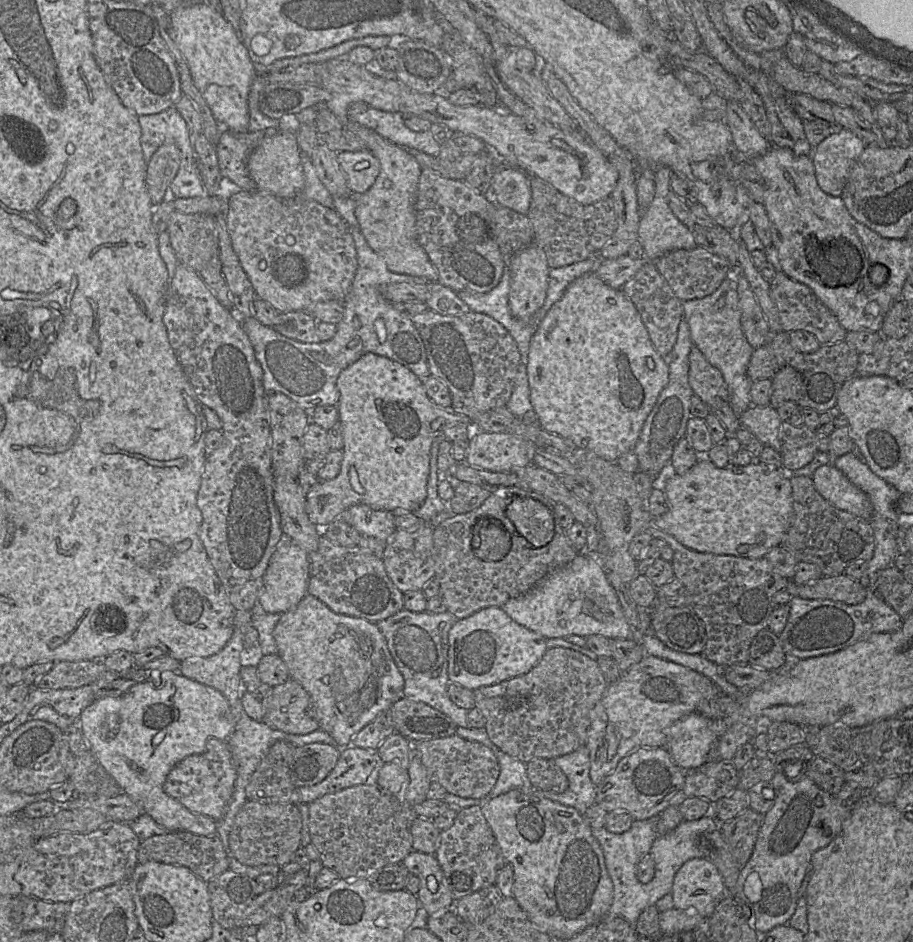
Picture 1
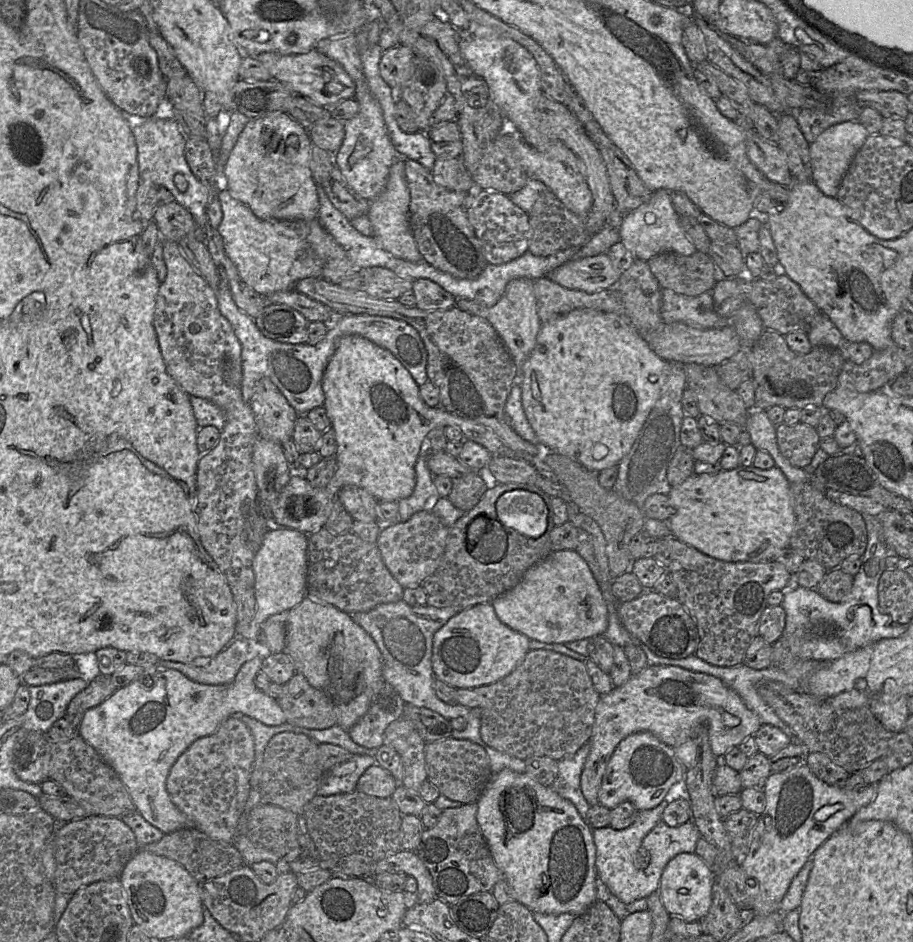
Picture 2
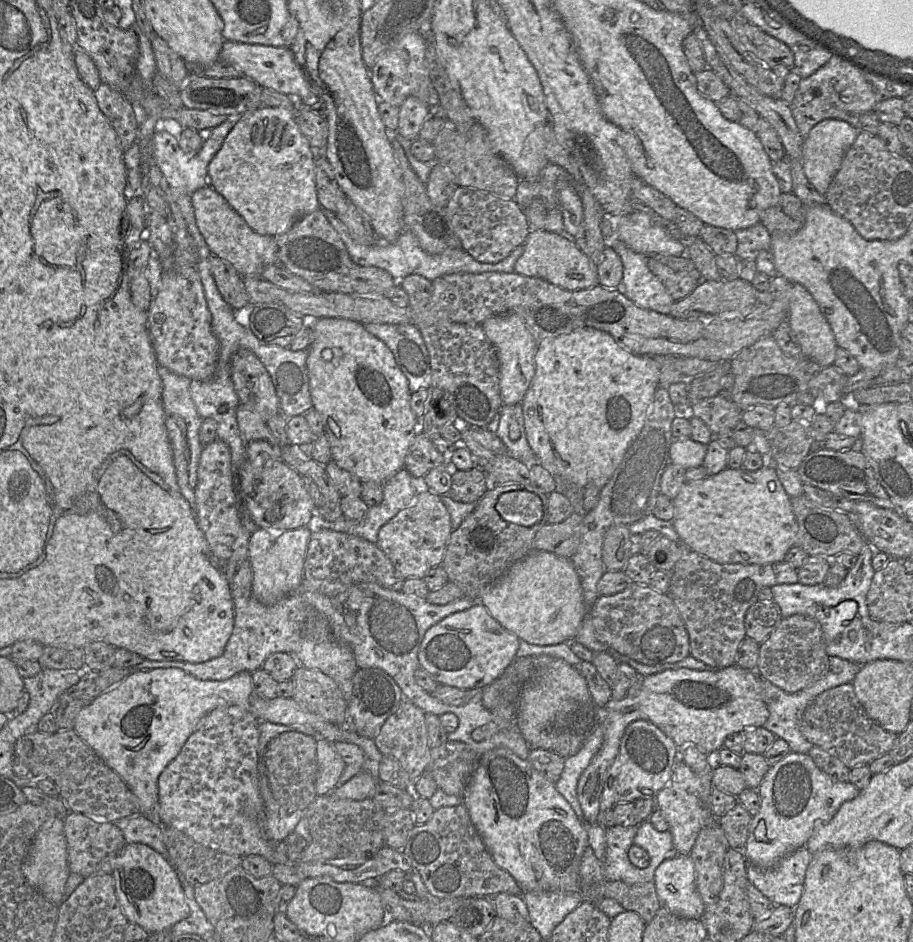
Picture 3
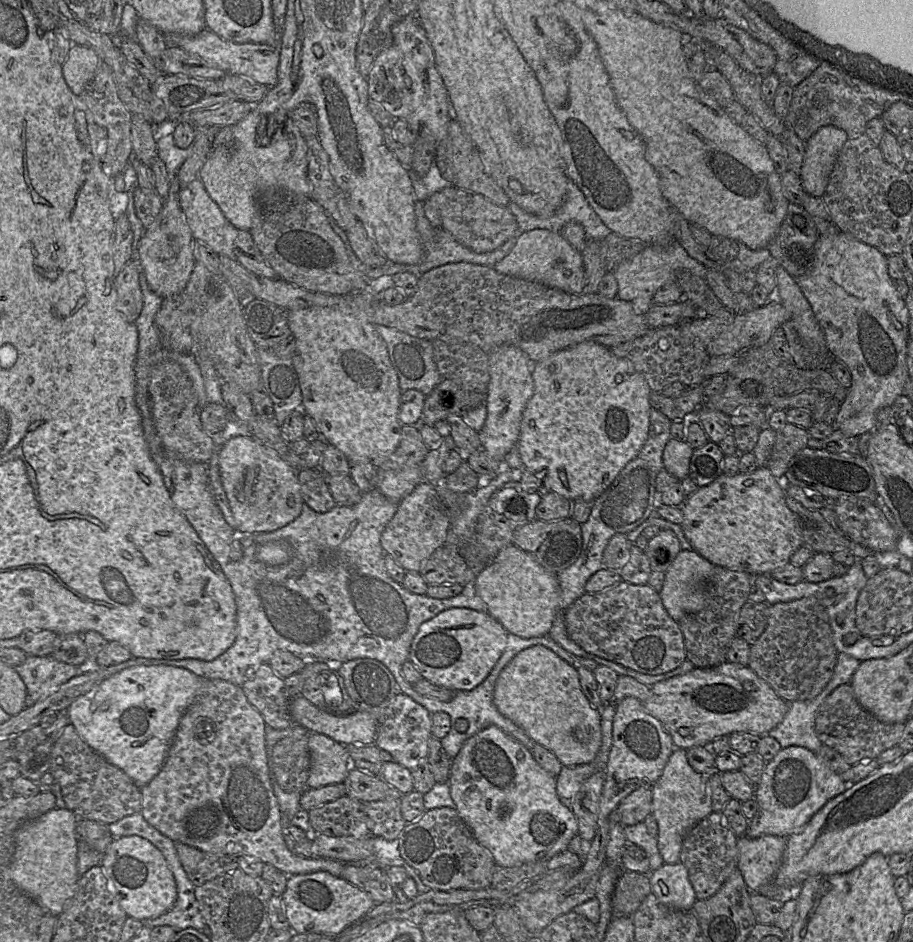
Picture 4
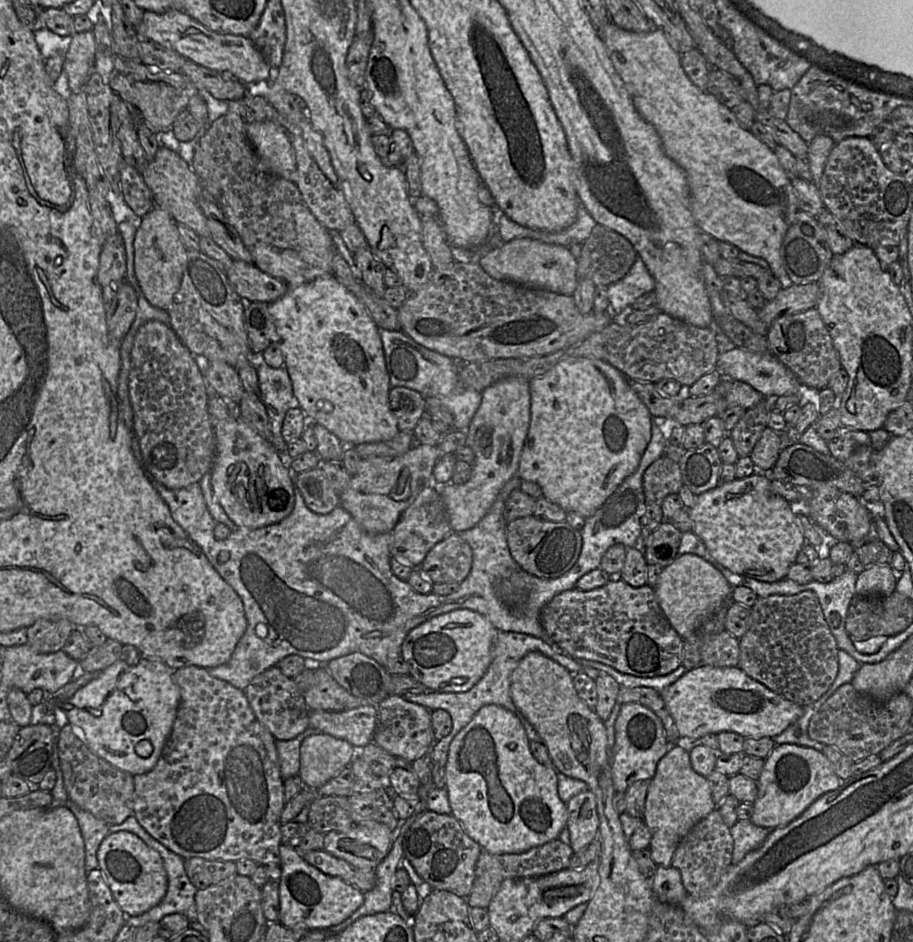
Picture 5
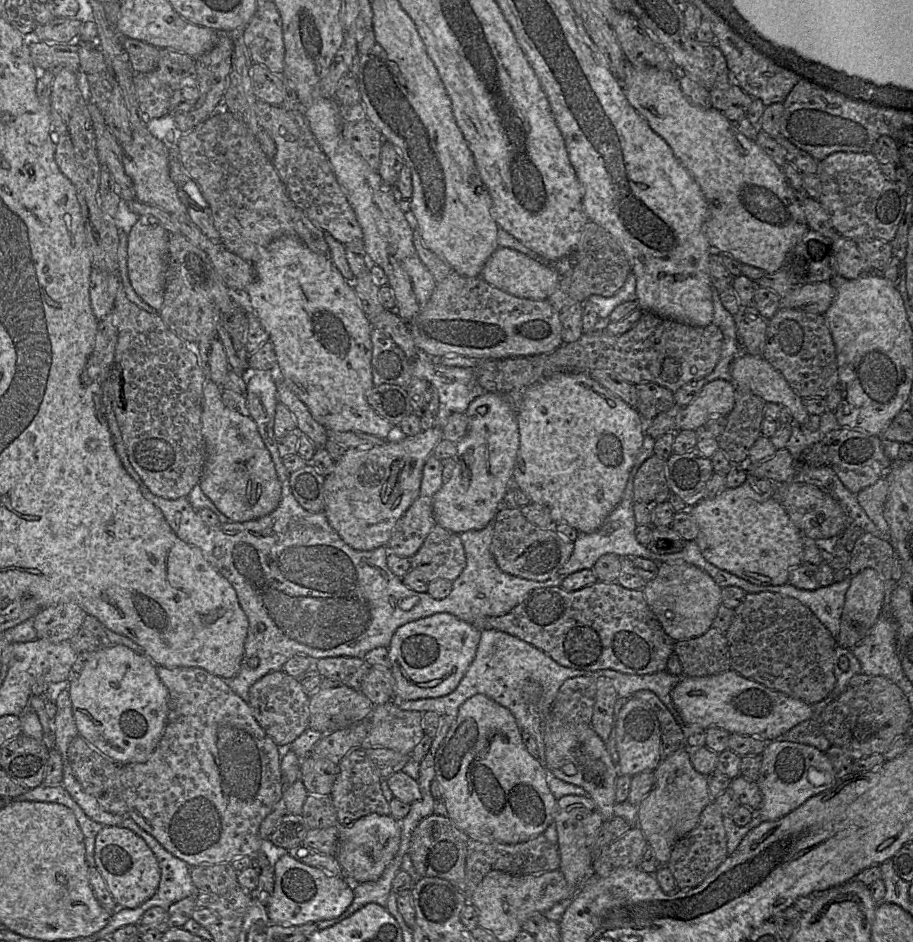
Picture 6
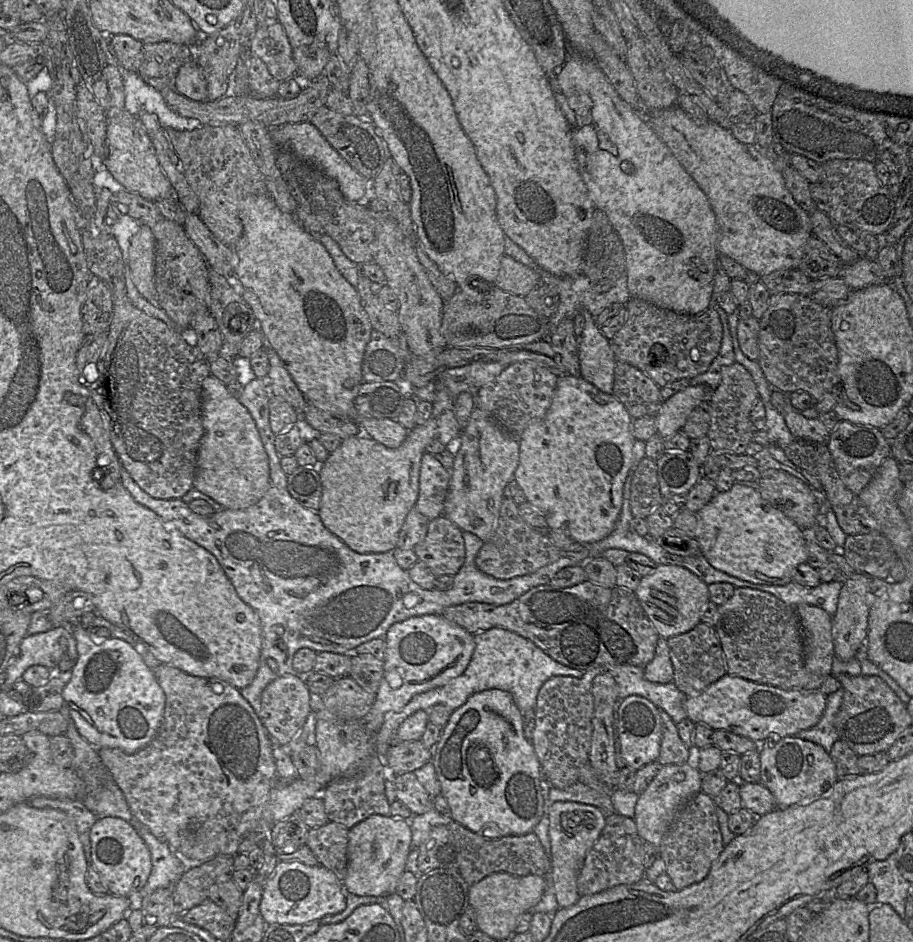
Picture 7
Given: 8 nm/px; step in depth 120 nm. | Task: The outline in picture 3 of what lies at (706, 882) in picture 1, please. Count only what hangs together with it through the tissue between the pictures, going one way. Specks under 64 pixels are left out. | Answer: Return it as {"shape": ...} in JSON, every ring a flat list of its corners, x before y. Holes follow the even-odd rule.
{"shape":[[678,854,659,864,653,882,662,906,669,912,701,920,705,904,697,891,694,862,689,854]]}

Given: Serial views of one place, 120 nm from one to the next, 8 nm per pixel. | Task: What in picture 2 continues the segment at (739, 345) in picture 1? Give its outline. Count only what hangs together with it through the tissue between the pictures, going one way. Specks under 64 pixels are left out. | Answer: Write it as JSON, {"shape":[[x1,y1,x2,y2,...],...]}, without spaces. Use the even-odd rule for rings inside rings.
{"shape":[[663,288,661,294,661,317,664,323,681,322,698,329,723,328,731,324,729,317,715,312,712,291,690,297]]}

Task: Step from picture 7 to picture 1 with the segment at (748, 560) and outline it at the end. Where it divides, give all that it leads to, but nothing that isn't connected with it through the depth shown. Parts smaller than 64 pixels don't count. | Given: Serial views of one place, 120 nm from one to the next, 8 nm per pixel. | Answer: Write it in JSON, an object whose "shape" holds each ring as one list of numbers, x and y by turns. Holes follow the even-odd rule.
{"shape":[[700,456,697,463,682,475,675,474,668,480,664,489,668,511,651,519,651,525,674,537,683,546,701,553,716,555,733,555,749,559,763,558,772,548,780,546,781,541,794,520,792,487,790,479,784,476,783,469,771,468,760,462,752,462,746,466,731,464,725,468,716,467,705,456]]}

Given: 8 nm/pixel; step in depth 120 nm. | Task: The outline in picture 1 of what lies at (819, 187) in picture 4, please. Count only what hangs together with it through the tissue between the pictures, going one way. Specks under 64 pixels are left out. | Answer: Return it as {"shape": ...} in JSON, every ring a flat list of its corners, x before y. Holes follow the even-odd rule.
{"shape":[[843,128,826,137,811,154,821,189,831,196,841,196,851,171,866,144,853,132]]}

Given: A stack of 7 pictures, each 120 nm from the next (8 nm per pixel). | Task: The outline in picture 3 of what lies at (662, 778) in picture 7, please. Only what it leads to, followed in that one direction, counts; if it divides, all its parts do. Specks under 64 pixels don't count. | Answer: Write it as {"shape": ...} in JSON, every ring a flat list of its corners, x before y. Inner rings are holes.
{"shape":[[678,760,673,768,672,776,669,783,661,789,655,796,655,809,660,810,669,825,669,831,672,834,673,845,678,852,678,854,689,854,693,848,697,836,701,829,707,825,717,825,716,821,713,821,711,806,708,808,708,813,706,813,706,808,701,806,701,802,697,797,698,790,698,777,683,761]]}

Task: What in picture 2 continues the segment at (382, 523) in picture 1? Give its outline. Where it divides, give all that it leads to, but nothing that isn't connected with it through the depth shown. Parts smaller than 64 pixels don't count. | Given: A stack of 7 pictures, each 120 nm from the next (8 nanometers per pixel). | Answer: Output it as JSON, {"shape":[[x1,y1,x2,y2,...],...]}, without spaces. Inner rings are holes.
{"shape":[[345,485,340,489,338,499,354,520,379,521,377,516,379,501,363,488]]}

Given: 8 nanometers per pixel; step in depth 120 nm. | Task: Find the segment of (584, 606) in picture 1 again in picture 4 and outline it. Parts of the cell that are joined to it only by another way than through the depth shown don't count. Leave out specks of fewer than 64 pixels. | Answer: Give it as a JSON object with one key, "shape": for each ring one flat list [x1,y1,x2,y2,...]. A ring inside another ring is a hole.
{"shape":[[515,545,504,547,475,578,477,595,487,606,487,613,504,629,521,638,548,636,560,604,560,587,557,575,547,571,535,558]]}

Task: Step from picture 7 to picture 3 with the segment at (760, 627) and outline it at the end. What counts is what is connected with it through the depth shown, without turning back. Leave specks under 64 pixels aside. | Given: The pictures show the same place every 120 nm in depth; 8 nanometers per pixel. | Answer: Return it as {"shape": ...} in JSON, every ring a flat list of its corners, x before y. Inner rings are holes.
{"shape":[[794,614,783,618,760,644,756,672,788,693,796,693,821,679,828,671,829,656,820,623,808,616]]}

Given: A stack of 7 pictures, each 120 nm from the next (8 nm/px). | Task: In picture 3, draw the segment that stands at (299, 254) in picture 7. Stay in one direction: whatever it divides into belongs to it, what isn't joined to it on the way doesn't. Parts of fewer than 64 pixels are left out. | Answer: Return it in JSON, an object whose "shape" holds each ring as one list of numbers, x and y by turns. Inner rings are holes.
{"shape":[[342,318,310,319,312,342,306,360,313,409,323,421,323,434,331,449,331,460,361,482,384,484,404,469,406,454,418,433,419,418,410,407,408,380,384,342,366,331,363,324]]}

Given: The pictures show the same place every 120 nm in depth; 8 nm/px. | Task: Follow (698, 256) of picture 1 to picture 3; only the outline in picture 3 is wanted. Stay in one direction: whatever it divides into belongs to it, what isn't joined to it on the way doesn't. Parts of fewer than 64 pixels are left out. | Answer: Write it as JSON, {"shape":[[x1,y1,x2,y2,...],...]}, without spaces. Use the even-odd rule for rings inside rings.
{"shape":[[653,256,648,257,647,263,650,271,676,301,692,293,700,283,700,280,693,279,688,272,675,271]]}

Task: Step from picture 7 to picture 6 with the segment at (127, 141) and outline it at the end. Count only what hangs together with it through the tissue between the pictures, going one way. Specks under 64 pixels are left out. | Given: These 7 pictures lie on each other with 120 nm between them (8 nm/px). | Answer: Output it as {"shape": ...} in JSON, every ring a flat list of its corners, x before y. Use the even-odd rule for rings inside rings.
{"shape":[[148,129,134,130,132,140,121,144,123,149,123,166,133,182,135,198,143,203,162,208,168,213,187,213,180,201,175,183,169,174,171,145,153,136]]}

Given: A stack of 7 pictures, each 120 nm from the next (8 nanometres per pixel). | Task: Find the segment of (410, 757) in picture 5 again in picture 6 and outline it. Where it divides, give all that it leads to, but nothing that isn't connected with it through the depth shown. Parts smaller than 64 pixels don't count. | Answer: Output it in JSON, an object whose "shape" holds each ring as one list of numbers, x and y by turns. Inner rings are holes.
{"shape":[[395,702,375,705,370,715,366,747,384,747,411,755,425,735,424,713,403,710]]}

